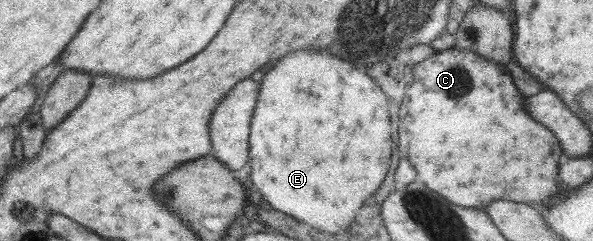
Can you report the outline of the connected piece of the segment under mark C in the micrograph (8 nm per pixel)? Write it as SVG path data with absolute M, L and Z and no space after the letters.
M452 47L435 51L412 66L413 81L405 87L406 100L400 105L400 115L406 117L405 127L410 135L408 161L418 175L417 181L456 205L478 210L485 210L484 205L494 199L510 199L527 205L546 203L559 193L557 174L564 157L560 142L550 129L526 113L524 97L506 65Z

